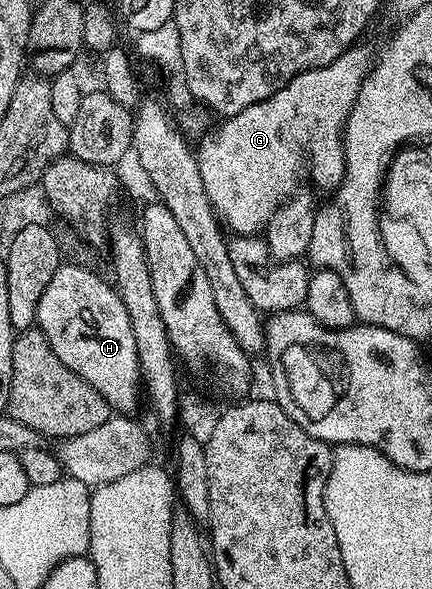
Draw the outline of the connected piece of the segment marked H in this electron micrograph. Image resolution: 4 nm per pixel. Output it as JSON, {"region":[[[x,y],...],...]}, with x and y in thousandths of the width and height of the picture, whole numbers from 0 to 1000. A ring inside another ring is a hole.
{"region":[[[148,445],[123,463],[123,477],[104,484],[104,497],[95,497],[95,511],[86,518],[83,550],[104,565],[123,599],[153,623],[169,626],[257,691],[259,699],[296,708],[315,703],[326,677],[326,638],[317,613],[317,579],[308,579],[308,552],[299,552],[299,531],[289,531],[289,518],[266,496],[264,486],[248,480],[220,460],[201,453],[181,453],[174,447]]]}

